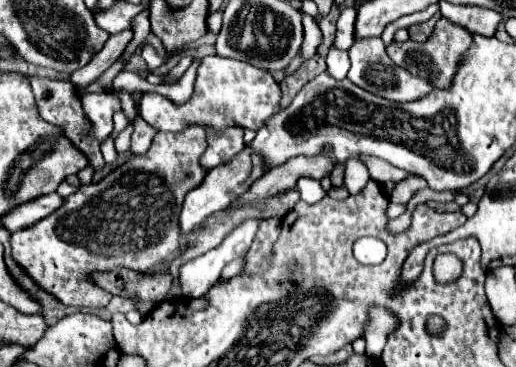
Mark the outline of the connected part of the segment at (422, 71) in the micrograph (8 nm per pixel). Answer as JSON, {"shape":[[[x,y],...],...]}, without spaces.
{"shape":[[[440,17],[432,37],[426,43],[416,43],[416,41],[392,43],[388,45],[388,55],[392,57],[392,61],[396,61],[396,65],[408,69],[410,73],[416,73],[418,77],[428,77],[428,81],[438,85],[438,89],[446,89],[448,85],[452,85],[452,73],[456,73],[456,63],[460,61],[460,55],[464,53],[464,49],[468,49],[470,43],[472,43],[470,31]]]}

